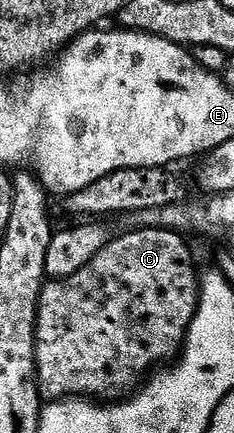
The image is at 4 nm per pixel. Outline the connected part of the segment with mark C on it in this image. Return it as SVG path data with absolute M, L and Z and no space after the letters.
M148 229L133 230L130 234L125 234L122 238L115 239L114 242L113 239L106 241L105 247L86 266L79 268L79 272L75 272L69 278L46 281L42 285L41 299L37 302L37 346L35 353L37 364L35 377L42 399L64 400L70 396L84 396L89 400L109 400L112 399L109 398L112 394L121 394L117 396L128 395L142 381L141 373L144 370L150 369L149 371L152 371L162 364L168 363L184 347L185 333L189 331L189 325L197 311L199 270L193 267L193 254L189 251L188 244L185 243L188 241L178 234L176 230Z

